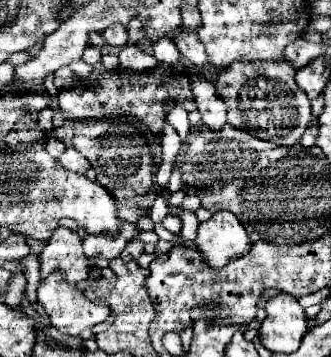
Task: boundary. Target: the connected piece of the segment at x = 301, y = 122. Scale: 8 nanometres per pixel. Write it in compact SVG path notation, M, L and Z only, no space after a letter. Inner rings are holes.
M233 61L229 67L219 71L215 89L227 105L229 125L241 125L241 129L245 131L261 129L261 117L269 117L273 109L285 109L285 113L293 117L293 125L289 125L289 129L293 129L293 141L299 141L313 117L309 99L295 83L295 73L297 69L293 69L289 61ZM249 81L255 81L255 85L251 85Z

